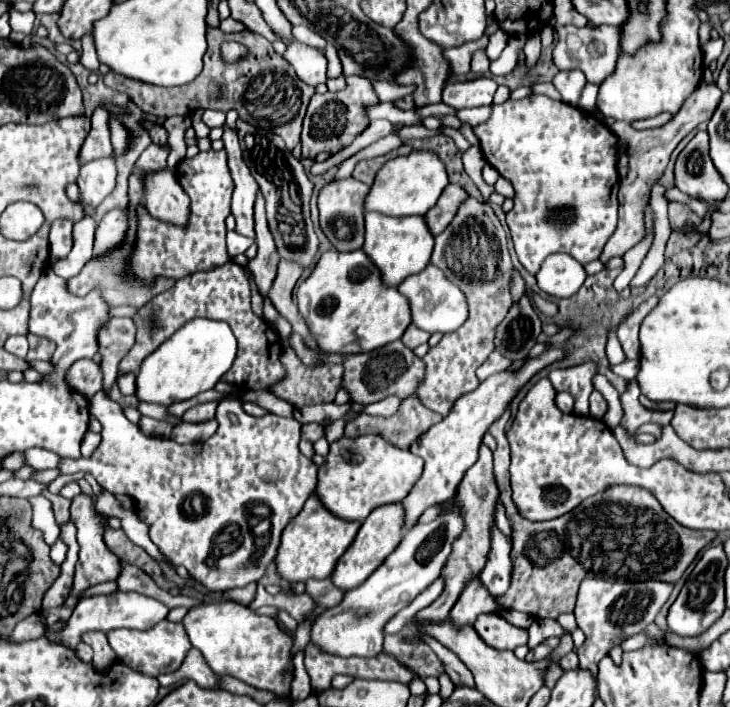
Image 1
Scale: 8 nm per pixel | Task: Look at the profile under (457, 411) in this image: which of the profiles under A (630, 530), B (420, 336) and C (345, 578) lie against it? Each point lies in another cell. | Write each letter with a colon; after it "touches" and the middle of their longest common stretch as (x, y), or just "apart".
A: touches (497, 418)
B: apart
C: touches (402, 515)

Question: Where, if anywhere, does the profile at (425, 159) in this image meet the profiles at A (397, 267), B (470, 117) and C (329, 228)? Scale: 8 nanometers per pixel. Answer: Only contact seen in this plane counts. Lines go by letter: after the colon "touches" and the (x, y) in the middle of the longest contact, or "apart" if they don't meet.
A: touches (392, 215)
B: apart
C: touches (363, 199)

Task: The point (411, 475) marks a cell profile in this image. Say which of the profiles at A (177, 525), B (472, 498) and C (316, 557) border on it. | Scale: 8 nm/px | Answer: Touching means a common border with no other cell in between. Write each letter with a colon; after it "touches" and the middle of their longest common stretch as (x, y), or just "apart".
A: touches (316, 480)
B: apart
C: touches (334, 514)

